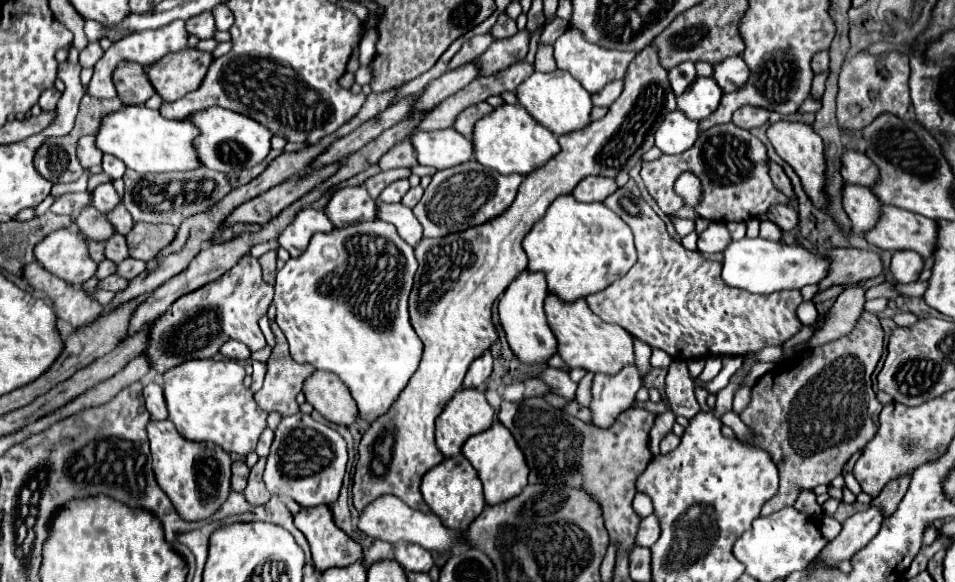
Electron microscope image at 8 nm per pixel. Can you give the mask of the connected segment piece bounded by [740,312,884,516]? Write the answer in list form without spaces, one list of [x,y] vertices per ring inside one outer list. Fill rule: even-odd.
[[[862,312],[860,322],[850,334],[812,350],[798,352],[798,356],[790,356],[764,374],[764,378],[752,388],[750,404],[740,412],[740,420],[754,432],[746,444],[766,450],[780,472],[780,490],[762,506],[762,516],[792,506],[802,490],[814,490],[818,484],[830,484],[838,474],[842,474],[842,466],[848,462],[848,458],[856,450],[862,450],[868,440],[872,440],[878,428],[878,414],[882,404],[872,390],[870,376],[882,356],[882,350],[884,330],[878,316]]]

